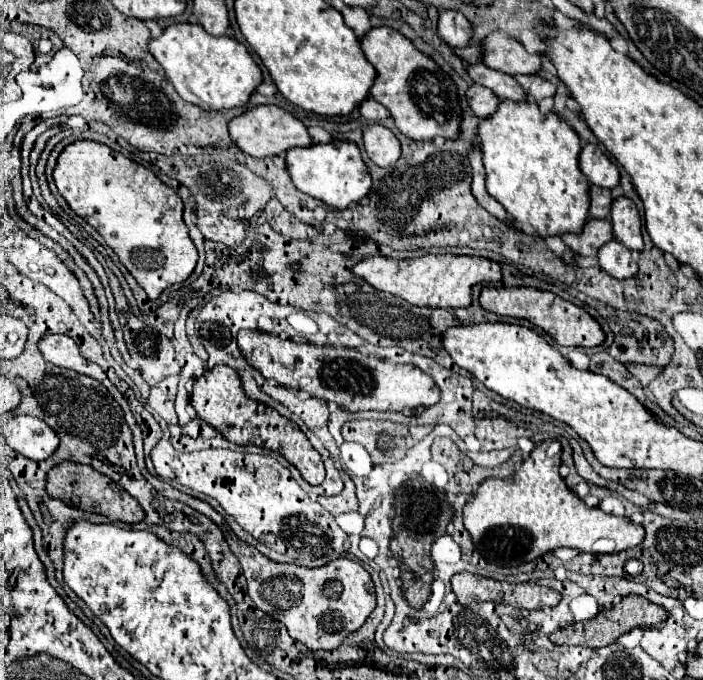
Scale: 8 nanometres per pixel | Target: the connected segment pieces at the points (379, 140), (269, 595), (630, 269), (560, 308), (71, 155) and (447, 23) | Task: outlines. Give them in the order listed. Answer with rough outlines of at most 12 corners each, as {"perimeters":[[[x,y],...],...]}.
{"perimeters":[[[383,125],[363,131],[365,151],[379,167],[391,167],[401,155],[393,131]],[[231,543],[249,597],[311,651],[339,647],[377,605],[371,575]],[[617,239],[599,251],[601,269],[617,279],[637,275],[633,253]],[[485,287],[487,311],[527,319],[559,345],[597,347],[601,325],[531,287]],[[103,143],[53,179],[149,299],[199,255],[177,189]],[[439,13],[439,35],[453,47],[467,47],[473,27],[463,13]]]}

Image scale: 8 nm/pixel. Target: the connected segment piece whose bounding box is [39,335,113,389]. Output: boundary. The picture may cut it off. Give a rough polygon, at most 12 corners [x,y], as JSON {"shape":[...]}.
{"shape":[[47,335],[39,349],[57,367],[113,385],[69,335]]}

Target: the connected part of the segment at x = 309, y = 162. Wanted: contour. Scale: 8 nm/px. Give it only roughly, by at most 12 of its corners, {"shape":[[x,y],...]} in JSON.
{"shape":[[355,143],[287,151],[295,187],[347,209],[373,181]]}

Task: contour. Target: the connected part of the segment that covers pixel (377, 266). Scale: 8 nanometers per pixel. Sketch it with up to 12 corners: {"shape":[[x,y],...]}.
{"shape":[[369,257],[353,273],[411,305],[459,309],[501,281],[483,257]]}

